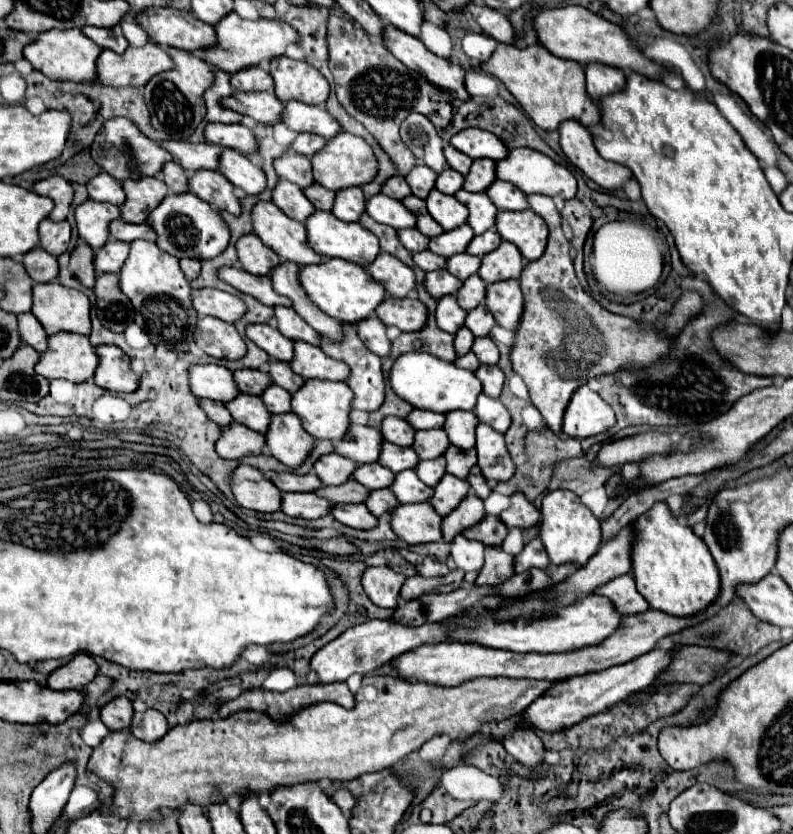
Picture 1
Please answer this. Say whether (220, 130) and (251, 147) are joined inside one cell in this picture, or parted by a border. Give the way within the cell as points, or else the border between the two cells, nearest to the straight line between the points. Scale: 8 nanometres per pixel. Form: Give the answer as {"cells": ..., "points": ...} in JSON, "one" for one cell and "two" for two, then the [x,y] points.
{"cells":"one","points":[[236,143]]}

